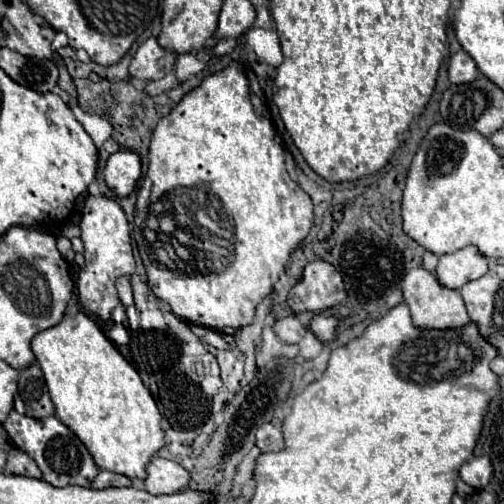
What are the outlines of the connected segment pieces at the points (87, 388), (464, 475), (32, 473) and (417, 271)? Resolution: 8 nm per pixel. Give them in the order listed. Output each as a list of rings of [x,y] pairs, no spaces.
[[[80,311],[76,317],[64,315],[56,327],[50,327],[34,337],[32,351],[44,371],[56,417],[86,445],[98,469],[120,473],[130,479],[146,479],[146,465],[164,447],[164,433],[160,429],[162,415],[139,373],[116,351],[96,321],[84,311]]]
[[[486,455],[466,461],[460,469],[460,479],[474,489],[484,489],[490,483],[492,475],[494,475],[494,467],[490,465],[490,457]]]
[[[14,449],[8,453],[8,463],[4,467],[4,473],[6,475],[24,475],[24,477],[34,477],[34,479],[42,477],[34,459],[30,459],[26,453],[20,453]]]
[[[414,267],[402,281],[402,291],[404,291],[404,303],[408,303],[412,321],[416,327],[422,329],[450,329],[450,327],[464,327],[470,317],[466,313],[466,305],[460,297],[458,289],[446,289],[438,277],[424,267]]]

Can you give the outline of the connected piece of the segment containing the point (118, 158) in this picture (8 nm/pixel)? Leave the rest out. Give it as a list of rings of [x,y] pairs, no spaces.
[[[120,149],[118,153],[110,155],[104,169],[106,185],[118,197],[128,197],[136,189],[140,175],[142,175],[140,157],[128,149]]]

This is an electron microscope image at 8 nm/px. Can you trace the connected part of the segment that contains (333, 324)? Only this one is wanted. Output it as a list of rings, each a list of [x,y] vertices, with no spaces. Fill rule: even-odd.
[[[314,315],[308,323],[308,329],[322,341],[322,343],[328,343],[334,339],[334,333],[336,333],[336,327],[338,327],[338,321],[334,317],[324,317],[324,315]]]

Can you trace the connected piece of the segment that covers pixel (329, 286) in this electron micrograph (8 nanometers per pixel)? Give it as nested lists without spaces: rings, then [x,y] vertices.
[[[314,261],[306,265],[300,283],[292,287],[288,295],[288,305],[294,313],[320,313],[344,299],[346,293],[340,271],[326,261]]]

